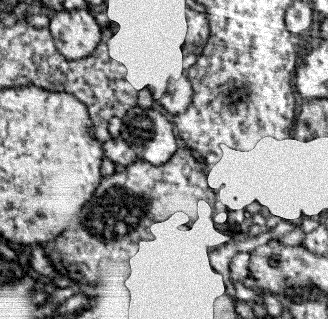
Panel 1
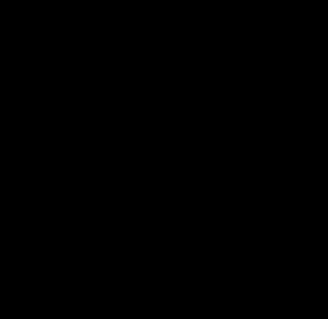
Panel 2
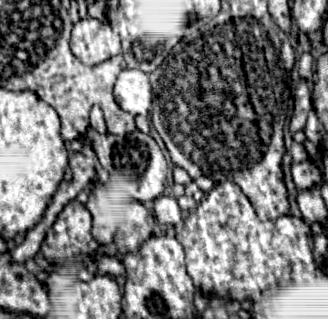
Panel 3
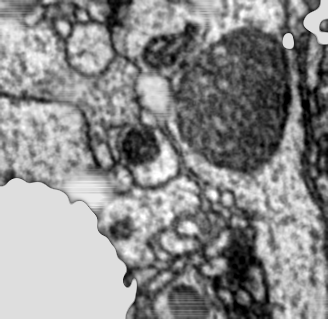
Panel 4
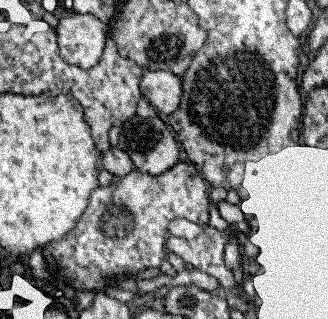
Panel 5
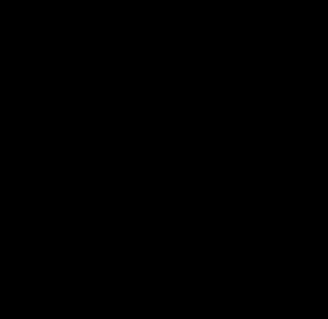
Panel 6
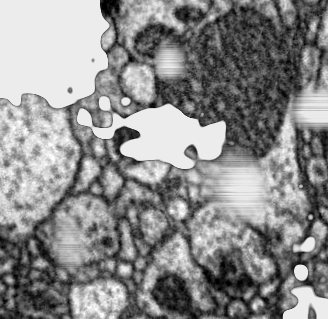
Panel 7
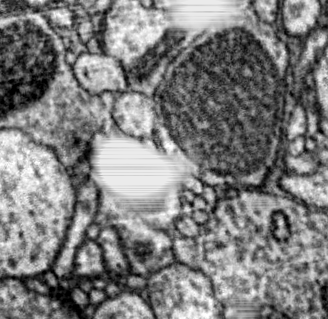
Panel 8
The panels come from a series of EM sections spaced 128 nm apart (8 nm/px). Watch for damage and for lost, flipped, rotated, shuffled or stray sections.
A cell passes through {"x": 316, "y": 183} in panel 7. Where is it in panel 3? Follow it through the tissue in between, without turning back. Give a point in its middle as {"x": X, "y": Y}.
{"x": 307, "y": 174}

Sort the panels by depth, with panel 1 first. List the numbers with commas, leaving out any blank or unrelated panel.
1, 5, 4, 7, 3, 8

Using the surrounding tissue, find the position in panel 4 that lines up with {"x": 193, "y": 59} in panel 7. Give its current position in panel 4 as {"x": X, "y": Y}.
{"x": 199, "y": 73}

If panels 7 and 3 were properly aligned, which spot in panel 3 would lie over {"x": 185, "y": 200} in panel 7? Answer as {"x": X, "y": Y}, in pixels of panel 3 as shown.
{"x": 177, "y": 206}

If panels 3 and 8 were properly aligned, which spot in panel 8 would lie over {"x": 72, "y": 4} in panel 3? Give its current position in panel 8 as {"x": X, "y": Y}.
{"x": 63, "y": 33}

